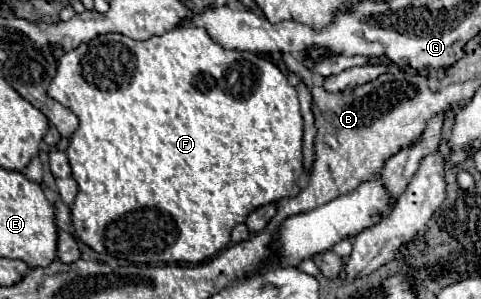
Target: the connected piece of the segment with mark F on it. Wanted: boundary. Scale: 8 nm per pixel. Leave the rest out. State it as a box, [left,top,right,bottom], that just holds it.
[49,27,305,265]

